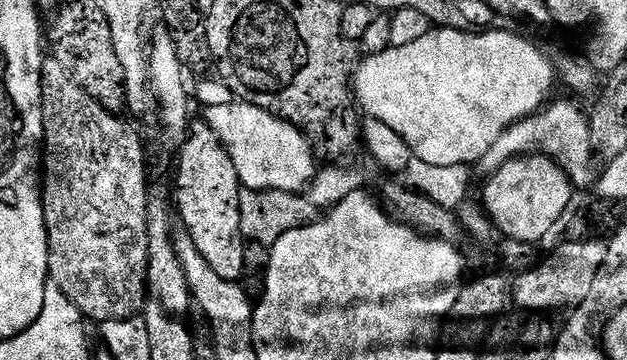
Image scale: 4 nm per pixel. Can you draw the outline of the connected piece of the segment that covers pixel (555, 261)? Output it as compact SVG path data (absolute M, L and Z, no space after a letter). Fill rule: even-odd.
M583 241L581 243L564 243L557 248L551 259L543 258L538 266L531 271L521 272L518 279L512 283L512 299L519 303L521 310L526 313L550 313L546 311L566 311L573 313L582 306L592 289L592 281L596 281L596 273L606 256L606 243L602 241Z

